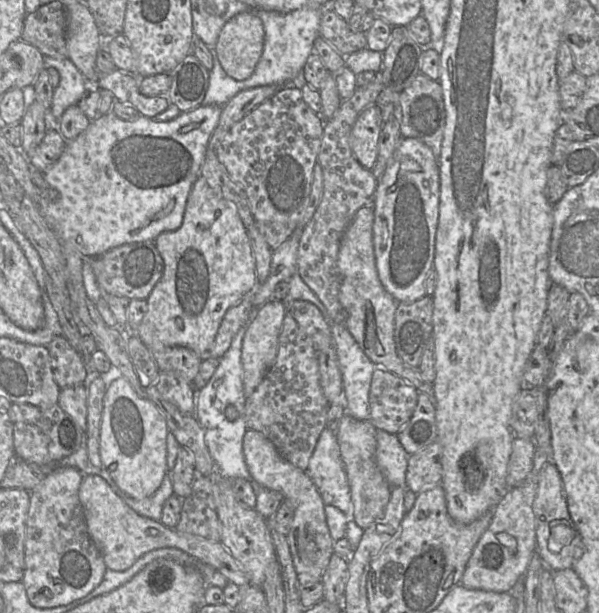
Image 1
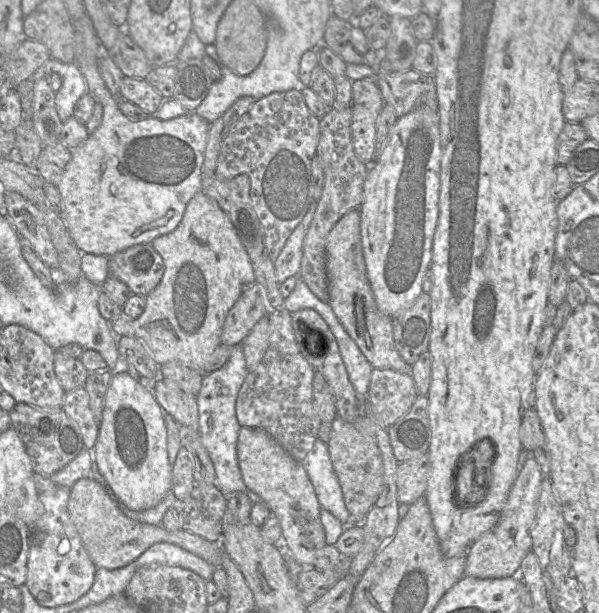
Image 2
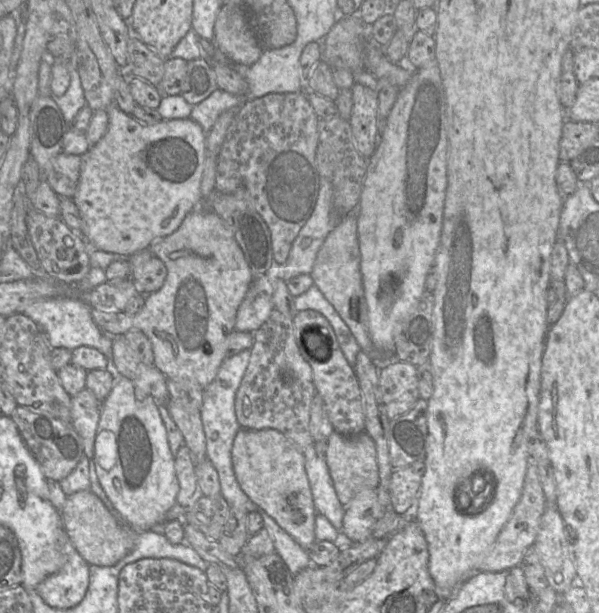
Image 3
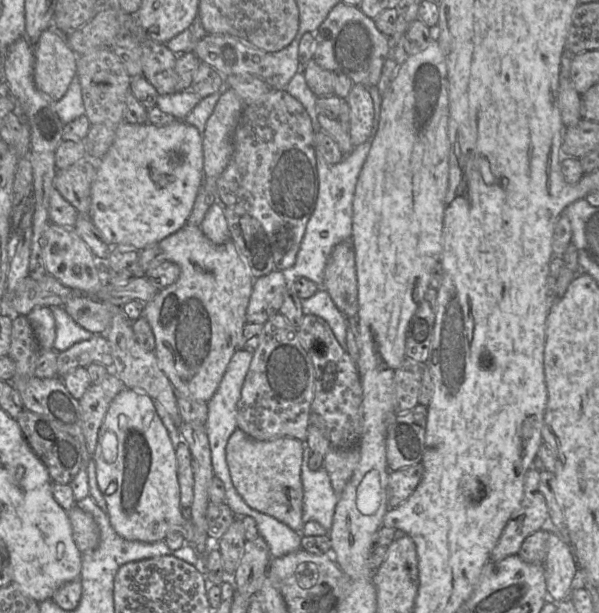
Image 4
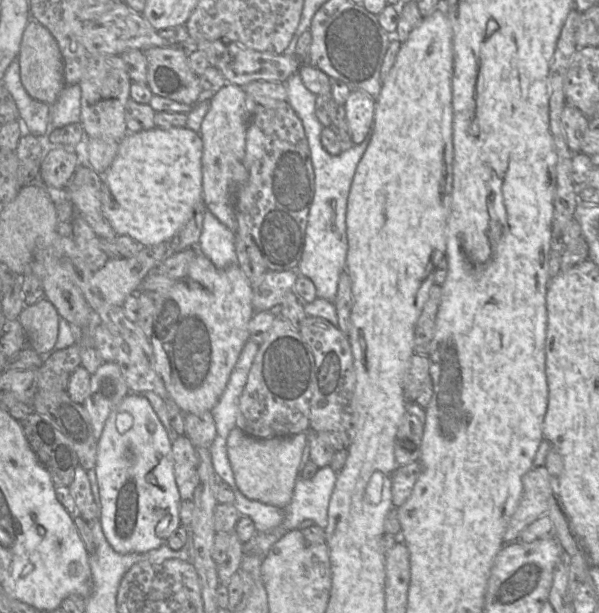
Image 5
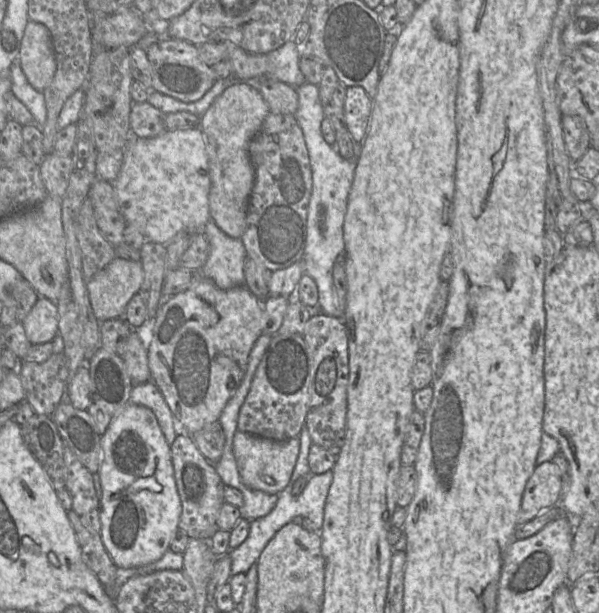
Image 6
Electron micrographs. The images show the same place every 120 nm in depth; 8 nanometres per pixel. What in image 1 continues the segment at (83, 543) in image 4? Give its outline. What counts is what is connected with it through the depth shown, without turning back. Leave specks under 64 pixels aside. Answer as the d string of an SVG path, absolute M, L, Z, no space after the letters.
M84 475L78 497L88 534L102 553L107 569L125 571L141 556L152 550L177 548L210 565L239 588L250 584L244 570L220 541L213 542L201 536L181 533L174 528L164 526L161 521L154 521L138 515L112 491L107 482L99 475Z

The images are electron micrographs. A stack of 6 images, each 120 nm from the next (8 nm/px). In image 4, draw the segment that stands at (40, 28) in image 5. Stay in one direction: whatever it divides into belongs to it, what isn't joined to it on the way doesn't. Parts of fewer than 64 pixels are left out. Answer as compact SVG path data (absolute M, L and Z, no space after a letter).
M50 27L33 45L33 80L38 91L58 101L77 73L77 55L60 32Z

